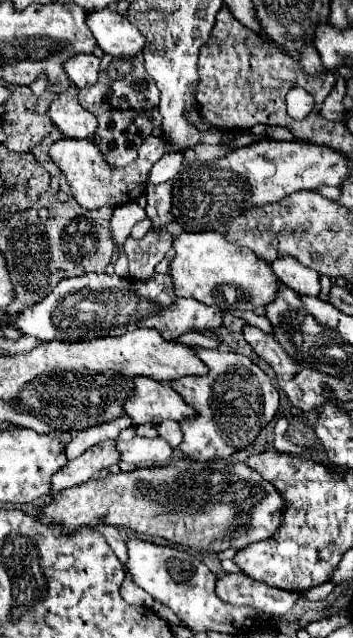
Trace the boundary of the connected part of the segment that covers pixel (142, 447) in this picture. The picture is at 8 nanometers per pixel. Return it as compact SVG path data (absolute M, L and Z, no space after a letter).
M134 437L130 441L116 439L116 449L120 451L121 460L140 467L166 465L172 459L172 447L162 437L142 439Z

